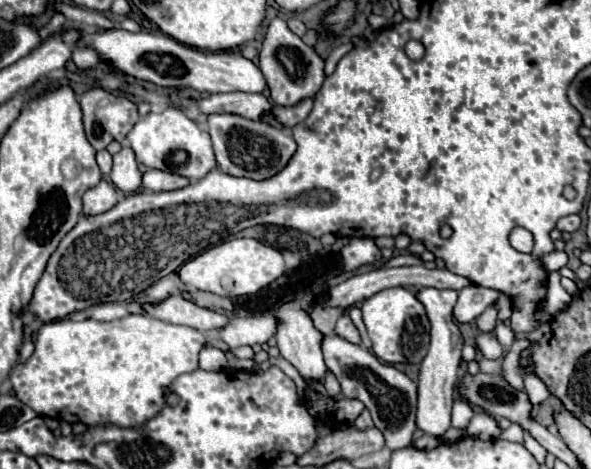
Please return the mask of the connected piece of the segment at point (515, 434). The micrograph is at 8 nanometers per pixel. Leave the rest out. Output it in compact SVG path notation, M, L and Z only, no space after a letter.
M511 424L507 430L503 430L503 434L501 434L501 438L505 438L505 440L511 440L511 442L523 442L523 428L519 426L519 424Z

